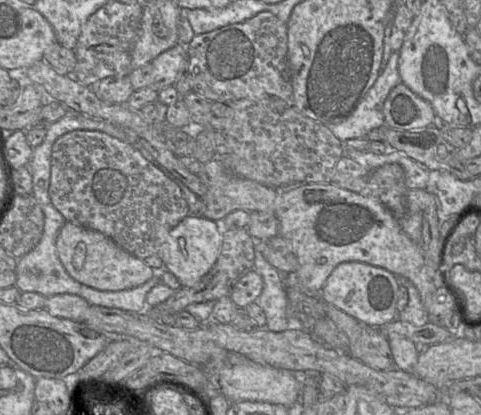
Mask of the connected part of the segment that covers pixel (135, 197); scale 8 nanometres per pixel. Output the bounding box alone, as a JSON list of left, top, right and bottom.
[49,130,190,270]

